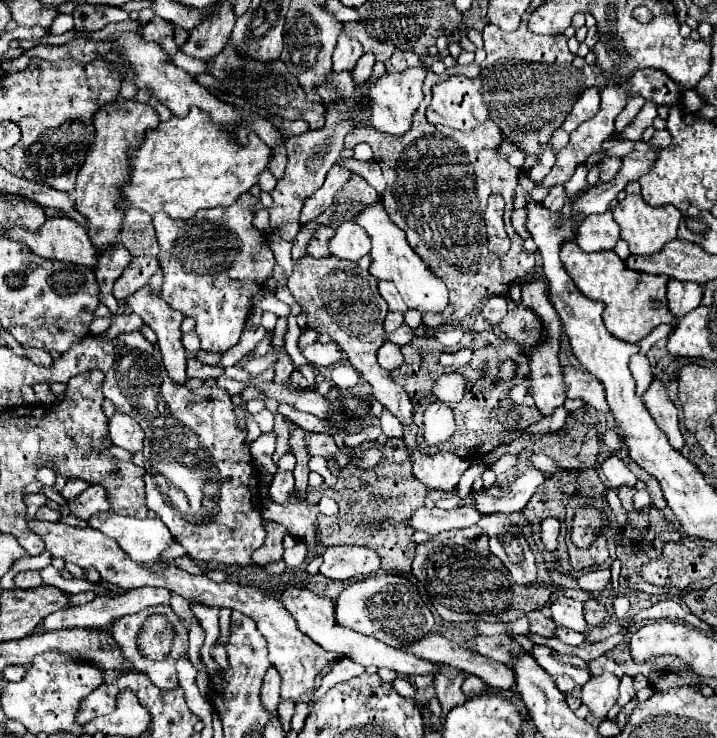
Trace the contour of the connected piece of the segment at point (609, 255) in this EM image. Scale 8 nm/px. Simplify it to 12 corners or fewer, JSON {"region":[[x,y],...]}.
{"region":[[560,249],[566,273],[602,301],[606,329],[638,343],[674,323],[670,277],[628,269],[614,251]]}

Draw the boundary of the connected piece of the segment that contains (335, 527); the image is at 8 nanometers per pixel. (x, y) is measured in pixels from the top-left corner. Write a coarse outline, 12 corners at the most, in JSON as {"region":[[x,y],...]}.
{"region":[[404,441],[384,461],[346,465],[318,515],[318,541],[366,545],[388,573],[408,573],[416,543],[408,517],[428,489],[412,477]]}

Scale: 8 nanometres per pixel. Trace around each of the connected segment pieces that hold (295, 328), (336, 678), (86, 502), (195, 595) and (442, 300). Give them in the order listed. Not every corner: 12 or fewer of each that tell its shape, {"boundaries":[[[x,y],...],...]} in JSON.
{"boundaries":[[[294,303],[288,316],[285,350],[295,365],[308,363],[297,346],[301,329],[296,317],[300,305]],[[342,659],[324,679],[318,693],[364,673],[364,667]],[[90,485],[76,499],[68,499],[70,512],[88,520],[108,511],[102,485]],[[30,519],[46,551],[122,589],[166,587],[252,617],[300,701],[340,659],[262,589],[214,583],[166,561],[134,563],[96,529]],[[380,201],[356,221],[370,237],[370,273],[410,309],[440,313],[448,289],[410,249]]]}

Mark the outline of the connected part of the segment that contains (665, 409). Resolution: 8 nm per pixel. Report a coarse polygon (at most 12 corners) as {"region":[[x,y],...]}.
{"region":[[658,379],[644,393],[648,413],[676,451],[684,449],[678,409]]}

